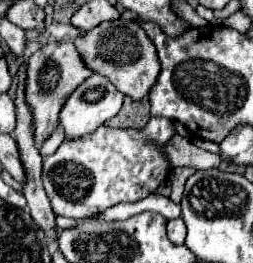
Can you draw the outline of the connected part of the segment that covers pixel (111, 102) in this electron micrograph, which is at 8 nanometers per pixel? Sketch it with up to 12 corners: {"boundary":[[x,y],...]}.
{"boundary":[[93,74],[69,96],[67,138],[93,132],[121,110],[123,94]]}

